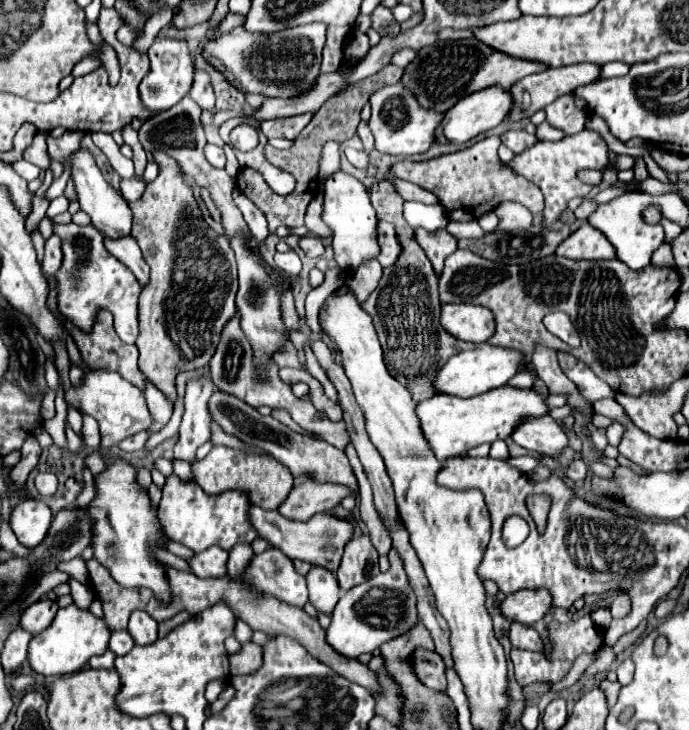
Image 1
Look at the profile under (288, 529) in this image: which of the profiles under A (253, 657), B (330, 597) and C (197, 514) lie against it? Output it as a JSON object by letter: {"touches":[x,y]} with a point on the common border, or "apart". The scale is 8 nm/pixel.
{"A":"apart","B":{"touches":[324,568]},"C":{"touches":[251,522]}}

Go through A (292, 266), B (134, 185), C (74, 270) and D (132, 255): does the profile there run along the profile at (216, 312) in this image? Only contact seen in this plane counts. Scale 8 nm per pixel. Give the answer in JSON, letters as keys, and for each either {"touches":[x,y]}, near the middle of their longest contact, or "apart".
{"A":"apart","B":{"touches":[140,196]},"C":{"touches":[138,300]},"D":{"touches":[143,258]}}

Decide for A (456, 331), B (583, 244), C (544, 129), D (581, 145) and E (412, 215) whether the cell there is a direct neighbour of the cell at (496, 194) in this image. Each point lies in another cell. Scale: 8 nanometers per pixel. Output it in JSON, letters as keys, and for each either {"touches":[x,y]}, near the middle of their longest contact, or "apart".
{"A":"apart","B":"apart","C":"apart","D":{"touches":[530,181]},"E":{"touches":[444,211]}}

